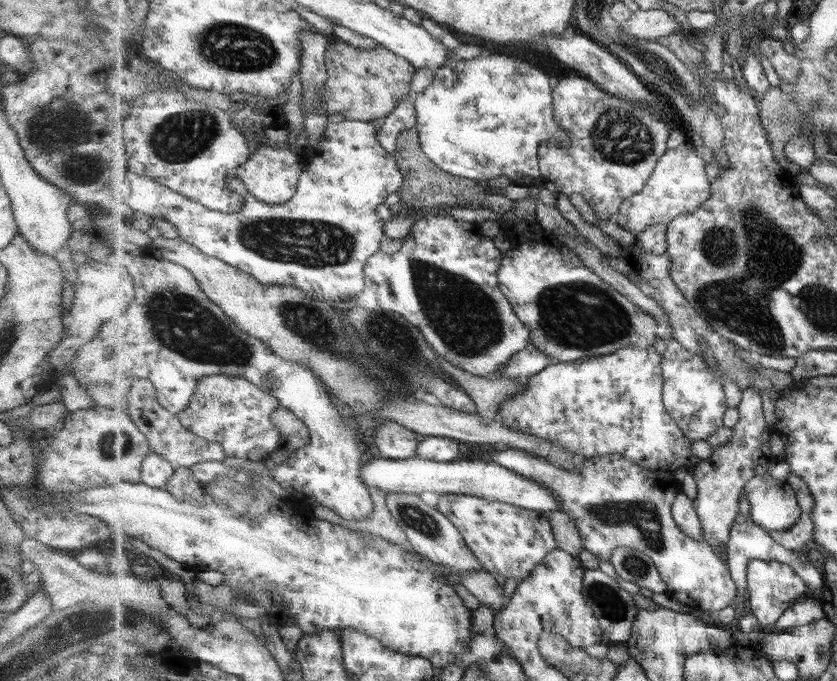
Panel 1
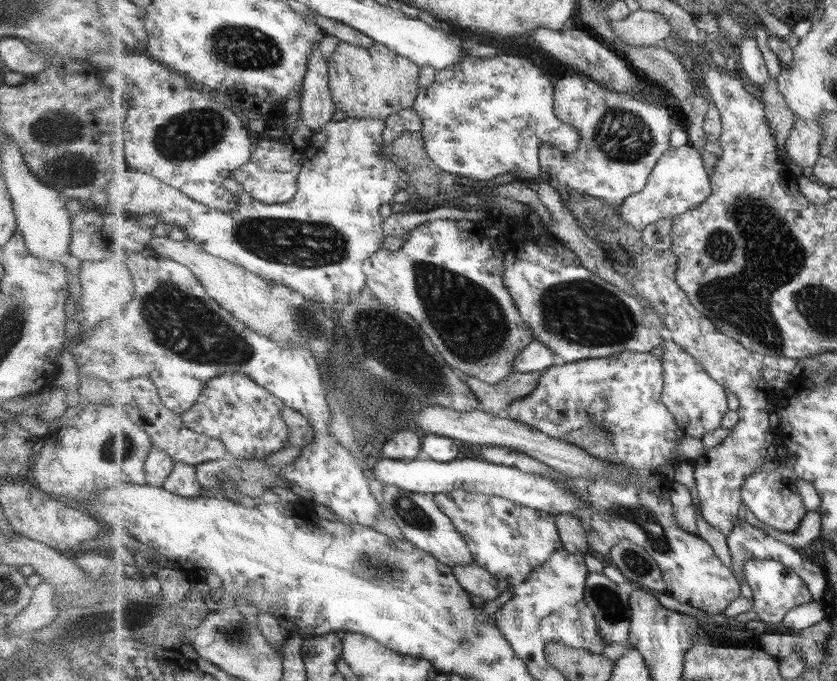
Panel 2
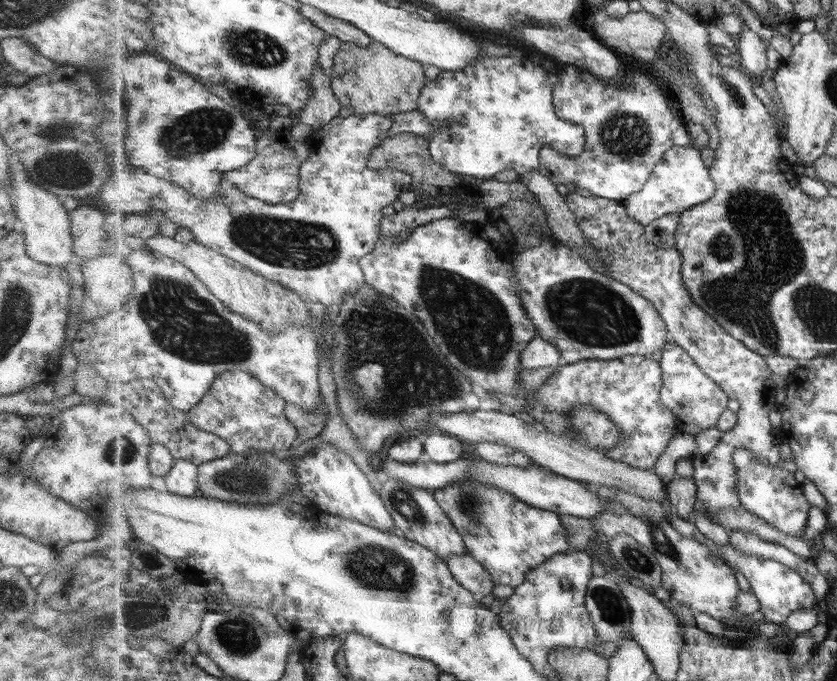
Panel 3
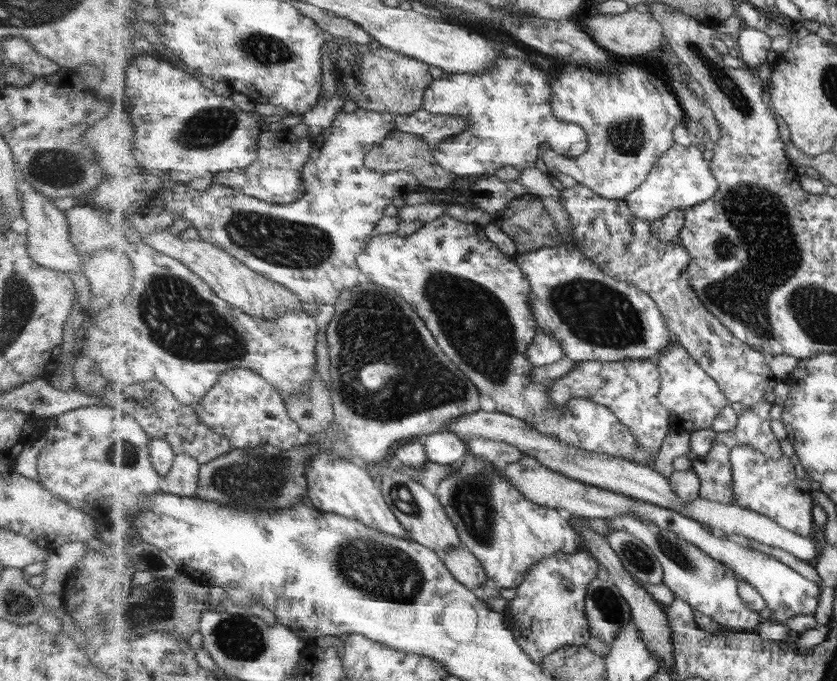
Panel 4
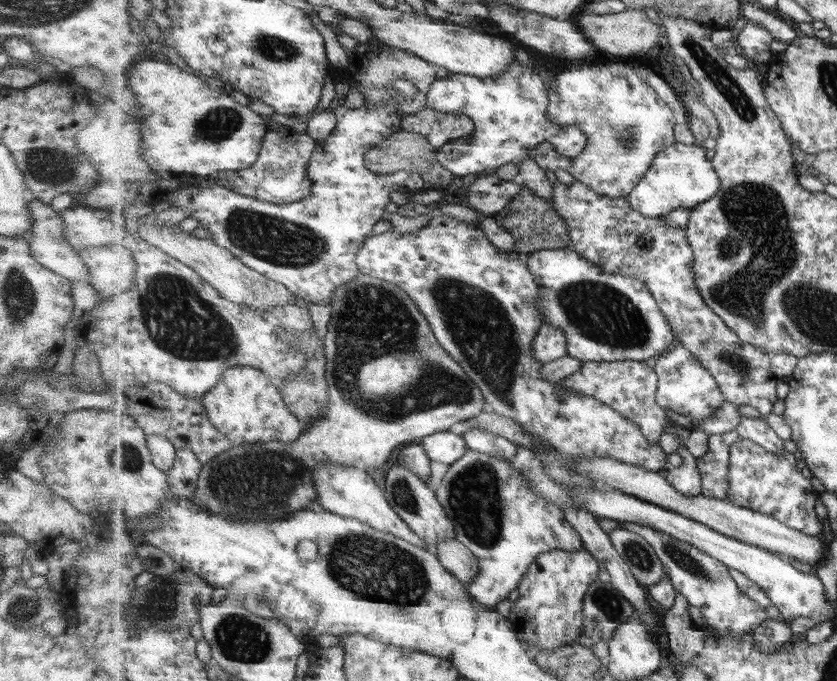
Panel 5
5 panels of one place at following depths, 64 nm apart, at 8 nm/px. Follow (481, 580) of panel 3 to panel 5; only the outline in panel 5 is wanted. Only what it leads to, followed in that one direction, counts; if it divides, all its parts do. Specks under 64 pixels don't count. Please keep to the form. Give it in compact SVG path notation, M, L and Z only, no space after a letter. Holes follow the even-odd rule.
M457 538L441 541L435 552L448 570L465 585L474 582L482 570L474 552Z

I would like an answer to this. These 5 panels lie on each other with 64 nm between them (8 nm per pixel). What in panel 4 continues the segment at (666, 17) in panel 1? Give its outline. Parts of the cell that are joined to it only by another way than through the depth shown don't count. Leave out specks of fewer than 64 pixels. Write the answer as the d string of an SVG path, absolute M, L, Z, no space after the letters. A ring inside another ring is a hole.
M629 9L625 14L601 15L595 11L589 11L589 16L584 18L585 30L611 54L621 56L635 56L651 52L661 46L664 36L663 25L651 14Z

